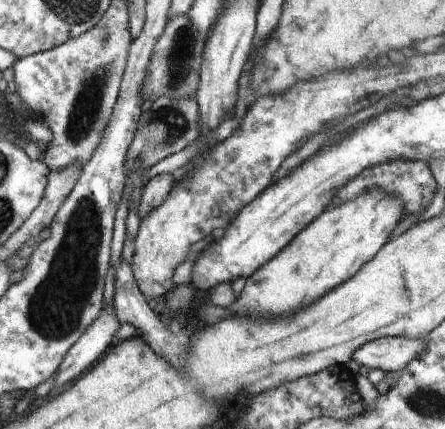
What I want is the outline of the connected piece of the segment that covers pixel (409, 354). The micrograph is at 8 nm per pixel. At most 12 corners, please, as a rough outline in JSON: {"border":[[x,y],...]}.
{"border":[[382,337],[352,355],[373,375],[402,372],[424,338]]}

